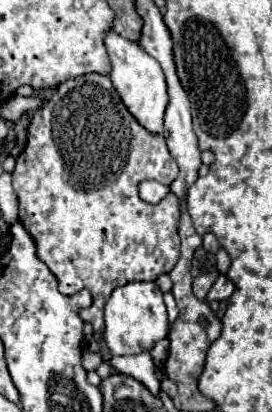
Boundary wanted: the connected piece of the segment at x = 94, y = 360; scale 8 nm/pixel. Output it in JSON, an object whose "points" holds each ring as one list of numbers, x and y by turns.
{"points":[[88,349,82,353,82,365,84,365,86,371,96,369,100,363,102,363,102,357,100,357,98,353,92,353,92,351,88,351]]}

